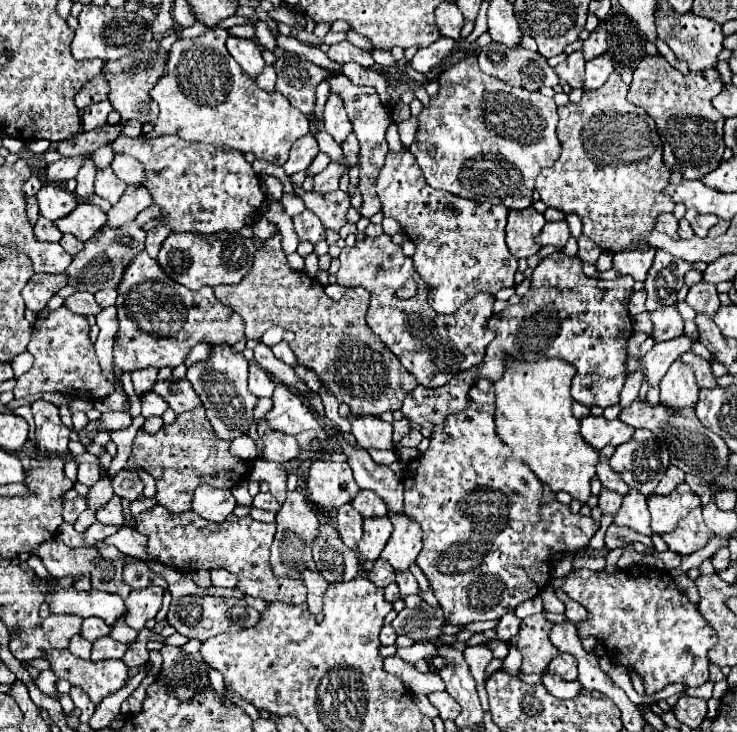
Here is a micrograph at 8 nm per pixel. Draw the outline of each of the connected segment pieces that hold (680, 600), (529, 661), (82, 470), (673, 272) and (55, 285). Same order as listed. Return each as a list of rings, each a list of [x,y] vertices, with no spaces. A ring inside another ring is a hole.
[[[631,567],[631,569],[623,569],[623,571],[617,571],[613,575],[609,573],[595,573],[595,571],[587,571],[587,569],[577,569],[577,571],[571,571],[567,573],[561,589],[577,603],[581,603],[585,609],[587,609],[587,619],[581,621],[577,625],[577,633],[579,633],[579,639],[585,639],[585,637],[595,637],[603,643],[605,651],[607,651],[607,657],[615,663],[621,663],[625,665],[627,669],[635,669],[641,677],[643,677],[643,683],[645,683],[645,693],[647,695],[653,695],[657,691],[661,691],[663,687],[667,687],[669,683],[681,683],[681,685],[687,685],[687,687],[701,687],[707,679],[709,679],[709,661],[707,661],[707,651],[717,643],[717,637],[715,637],[715,629],[705,621],[705,617],[699,613],[699,607],[695,603],[691,603],[675,585],[675,581],[671,579],[669,573],[659,573],[655,569],[647,569],[647,567]]]
[[[545,613],[523,619],[519,635],[511,639],[523,655],[523,673],[541,673],[559,655],[559,651],[549,641],[551,627],[553,623],[545,619]]]
[[[81,463],[79,465],[79,473],[77,473],[77,481],[91,487],[95,485],[95,481],[99,479],[99,465],[91,465],[91,463]]]
[[[657,251],[651,271],[647,273],[647,279],[645,279],[647,311],[653,313],[653,309],[659,309],[663,305],[675,305],[677,293],[683,287],[683,277],[691,269],[693,269],[692,263],[681,261],[671,253]]]
[[[67,273],[61,275],[33,275],[23,289],[25,307],[39,313],[47,305],[47,301],[67,285]]]

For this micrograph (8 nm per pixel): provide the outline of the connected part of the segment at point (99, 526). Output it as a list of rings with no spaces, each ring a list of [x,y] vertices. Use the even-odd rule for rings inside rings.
[[[93,523],[87,531],[85,531],[85,541],[89,543],[89,545],[93,545],[95,541],[99,541],[99,539],[105,539],[105,537],[109,537],[109,535],[113,535],[113,533],[117,533],[119,531],[119,525],[103,525],[103,523]]]

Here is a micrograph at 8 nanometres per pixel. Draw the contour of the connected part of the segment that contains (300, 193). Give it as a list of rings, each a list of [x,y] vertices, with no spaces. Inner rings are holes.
[[[295,185],[295,195],[303,199],[305,207],[309,211],[313,211],[323,227],[339,231],[345,225],[345,215],[347,209],[351,207],[349,203],[349,195],[341,189],[331,191],[331,193],[317,193],[317,191],[305,191],[301,185]]]

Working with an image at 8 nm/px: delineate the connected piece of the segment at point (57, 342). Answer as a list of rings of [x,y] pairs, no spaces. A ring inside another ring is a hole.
[[[59,307],[51,311],[47,317],[37,317],[33,323],[31,341],[27,351],[35,357],[33,367],[17,377],[17,385],[13,389],[15,399],[23,399],[37,393],[63,393],[67,397],[79,397],[97,401],[113,393],[113,383],[103,377],[99,367],[95,347],[89,341],[89,323],[83,315],[71,313],[67,307]]]

